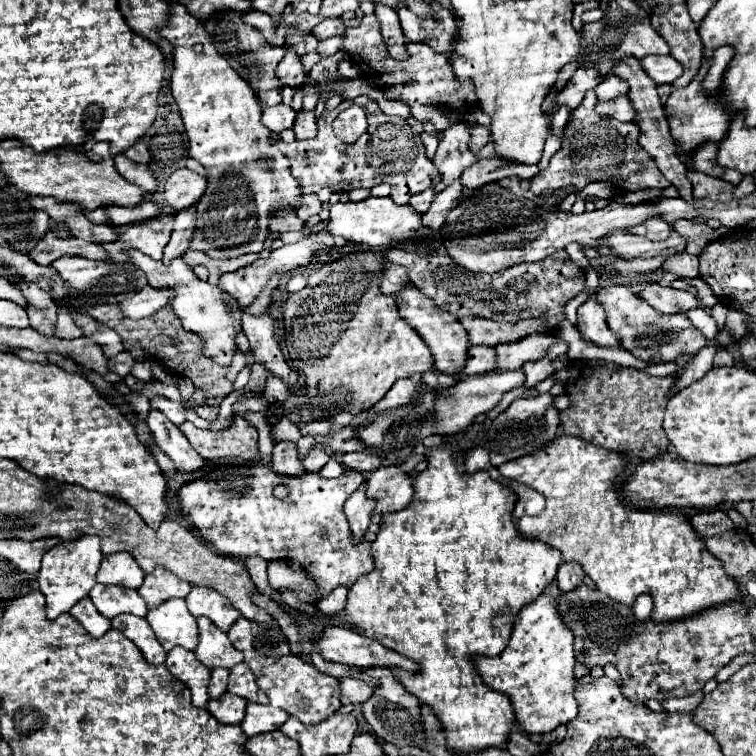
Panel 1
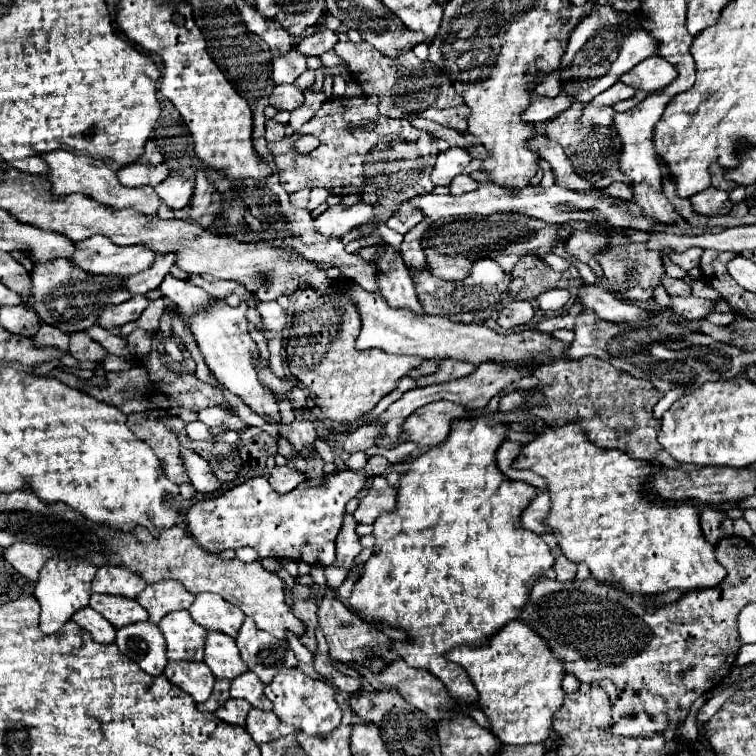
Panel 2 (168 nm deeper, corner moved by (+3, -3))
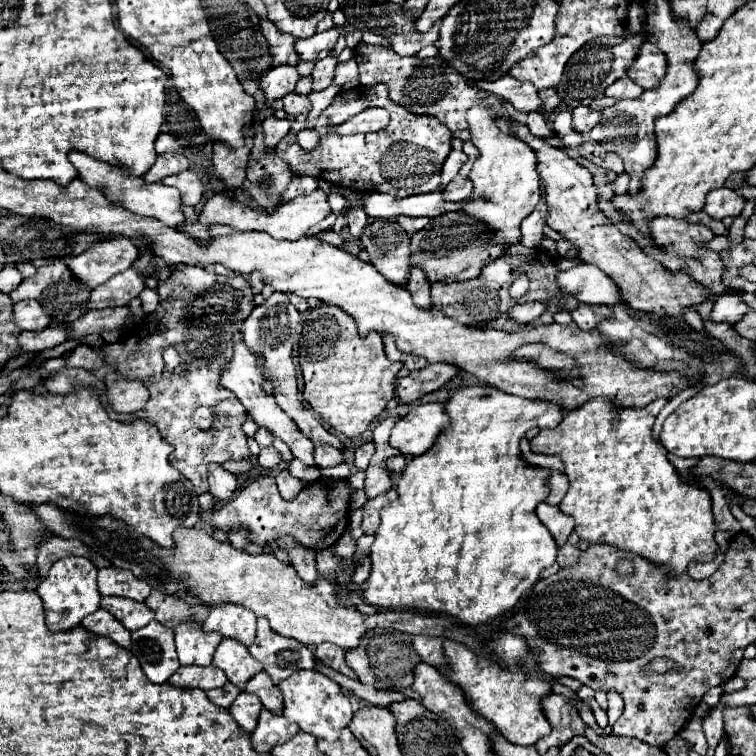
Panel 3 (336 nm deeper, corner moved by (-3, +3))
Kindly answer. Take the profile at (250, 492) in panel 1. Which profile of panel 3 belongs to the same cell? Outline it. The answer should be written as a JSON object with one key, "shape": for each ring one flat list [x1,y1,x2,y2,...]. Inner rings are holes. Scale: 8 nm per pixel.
{"shape":[[260,477,252,481,248,487,244,487,236,499,226,501,222,507,214,509,212,525,214,529,222,529,226,533,230,533,232,529,244,527,248,529,248,541,260,547,284,535,290,535,300,545,312,551,322,551,322,549,332,547,346,531,352,493,354,493,354,487,350,485,350,481,342,481,342,479,322,481,320,479,304,487,292,501,286,501,278,493,274,477]]}

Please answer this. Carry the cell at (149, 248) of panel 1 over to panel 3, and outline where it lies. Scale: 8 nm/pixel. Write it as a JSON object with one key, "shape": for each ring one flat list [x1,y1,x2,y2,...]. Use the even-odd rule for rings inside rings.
{"shape":[[126,237,94,241,84,253,70,257,70,271,88,287,98,287,110,277,124,273,140,259,140,249]]}

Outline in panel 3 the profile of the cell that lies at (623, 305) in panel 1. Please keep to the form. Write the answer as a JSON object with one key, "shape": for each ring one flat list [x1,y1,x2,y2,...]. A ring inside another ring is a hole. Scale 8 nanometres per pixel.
{"shape":[[580,263,556,275,562,291,572,293,580,303,588,305,624,305,616,283,596,265]]}

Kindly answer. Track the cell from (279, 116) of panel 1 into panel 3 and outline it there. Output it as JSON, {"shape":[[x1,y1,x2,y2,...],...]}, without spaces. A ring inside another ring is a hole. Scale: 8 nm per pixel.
{"shape":[[268,117,262,121,262,131,264,131,264,143,268,143,268,147,276,147,278,141,290,131,290,121]]}

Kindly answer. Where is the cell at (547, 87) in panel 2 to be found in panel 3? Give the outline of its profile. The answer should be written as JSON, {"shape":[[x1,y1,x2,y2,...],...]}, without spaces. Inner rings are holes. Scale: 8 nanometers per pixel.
{"shape":[[542,89,542,91,538,91,538,95,542,97,542,103,544,103,542,113,544,113,544,111,546,111,546,113,554,111,554,109,562,103,560,97,558,97,558,93,556,93,556,89]]}

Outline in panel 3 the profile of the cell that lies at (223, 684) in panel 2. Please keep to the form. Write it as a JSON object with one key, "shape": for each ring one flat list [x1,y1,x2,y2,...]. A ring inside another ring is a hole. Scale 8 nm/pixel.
{"shape":[[228,681,224,687,208,691,208,699,212,699,212,703,218,707,228,709,232,705,232,701,238,697,238,693,240,693,240,689]]}

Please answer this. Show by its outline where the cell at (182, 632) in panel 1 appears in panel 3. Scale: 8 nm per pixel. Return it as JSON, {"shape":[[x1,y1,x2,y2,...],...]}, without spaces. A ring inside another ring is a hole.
{"shape":[[184,621,174,629,176,651,180,665,210,665,214,649,222,635,216,631,206,633,198,621]]}

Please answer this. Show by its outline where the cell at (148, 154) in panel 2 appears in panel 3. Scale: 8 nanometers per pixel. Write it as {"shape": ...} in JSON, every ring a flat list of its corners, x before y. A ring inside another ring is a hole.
{"shape":[[160,133,160,137,156,139,156,153,158,155,166,153,166,151,180,151,180,149,182,149,182,143,168,133]]}

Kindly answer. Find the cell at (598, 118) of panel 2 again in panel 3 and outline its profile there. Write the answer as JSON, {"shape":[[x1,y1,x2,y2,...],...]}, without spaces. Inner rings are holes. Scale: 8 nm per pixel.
{"shape":[[576,107,574,109,574,119,572,119,572,125,576,131,580,133,586,133,590,131,592,127,596,127,602,119,602,111,594,111,592,107]]}

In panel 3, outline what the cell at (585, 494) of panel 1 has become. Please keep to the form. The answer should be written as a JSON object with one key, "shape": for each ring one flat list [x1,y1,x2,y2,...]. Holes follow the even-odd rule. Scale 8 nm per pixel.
{"shape":[[594,399,594,401,588,401,584,405,580,405,578,409,570,411,564,415,564,419,560,421,560,425,556,429,542,429,532,441,530,441,530,447,534,453,544,453,544,455,556,455,562,459,564,463,564,471,566,471,566,477,570,481,570,489,566,493,566,497,562,499,562,503,558,505,562,513,574,517,576,521,576,527,574,531,578,533,578,537,586,543,604,543,604,545,610,545,614,549,622,549,622,551,630,551,658,567,664,567,668,575,680,575,686,571,688,563,690,561,714,561,716,553,718,553,718,543,714,541,714,531,716,531,716,523,714,523,714,515,712,515,712,499,710,499,710,493,706,489,698,489,694,485,688,485,684,483,678,475,676,475,676,469,674,465,666,459,666,451,662,445,658,445,654,439,652,439,652,425,654,425,654,419,656,415,660,413,660,409,666,405,668,399,656,399,652,403,648,403,646,407,642,409,614,409,612,403,608,403,608,399]]}

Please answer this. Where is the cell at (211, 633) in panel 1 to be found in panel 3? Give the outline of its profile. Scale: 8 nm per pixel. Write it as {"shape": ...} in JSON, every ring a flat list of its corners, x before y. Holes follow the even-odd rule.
{"shape":[[224,637,218,645,212,663,220,667,226,673,228,681,240,689,244,689,244,683,262,669,262,663,256,661,240,641,228,637]]}

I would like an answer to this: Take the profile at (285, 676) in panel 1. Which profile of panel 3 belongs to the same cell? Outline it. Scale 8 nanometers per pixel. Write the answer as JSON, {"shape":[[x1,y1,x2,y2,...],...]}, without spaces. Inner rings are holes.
{"shape":[[300,669,288,679,280,681,278,689,284,695,284,717,292,719,292,723,296,723,302,731,318,739,336,741,340,731,352,721,352,707,348,697,340,691,340,685,318,671]]}

